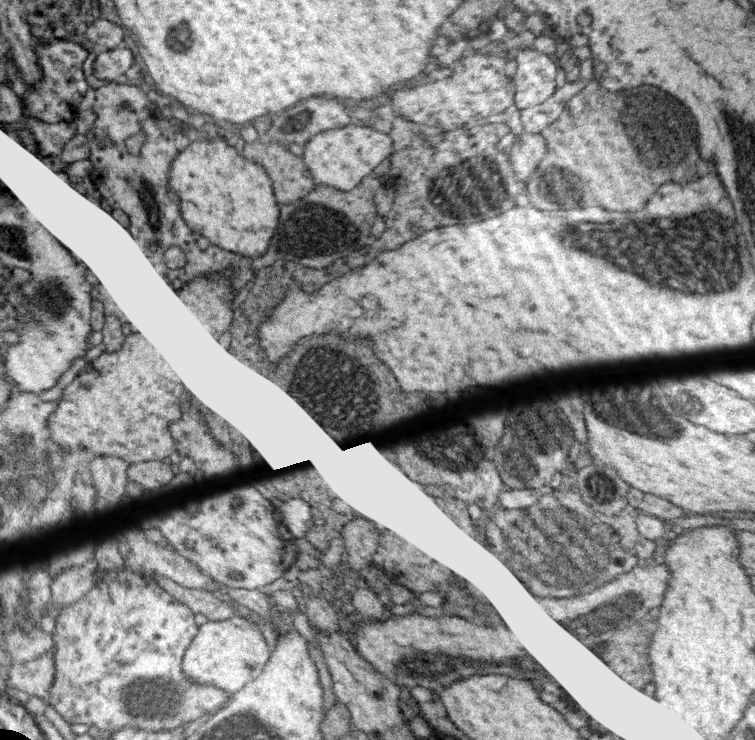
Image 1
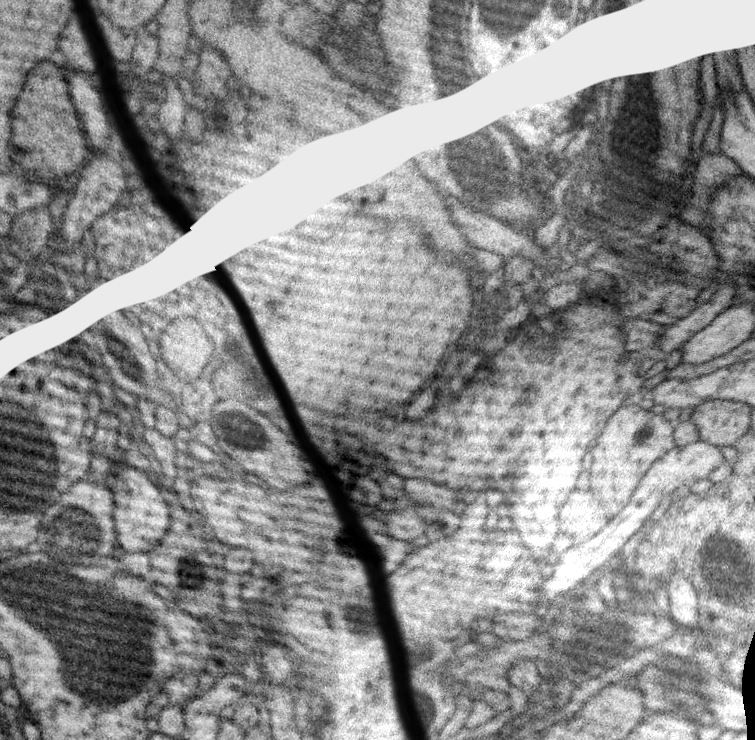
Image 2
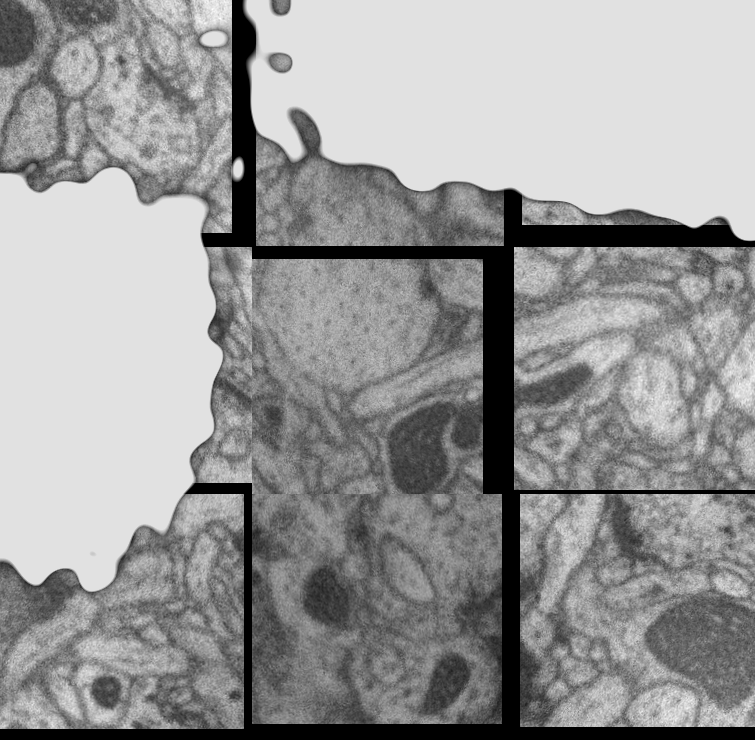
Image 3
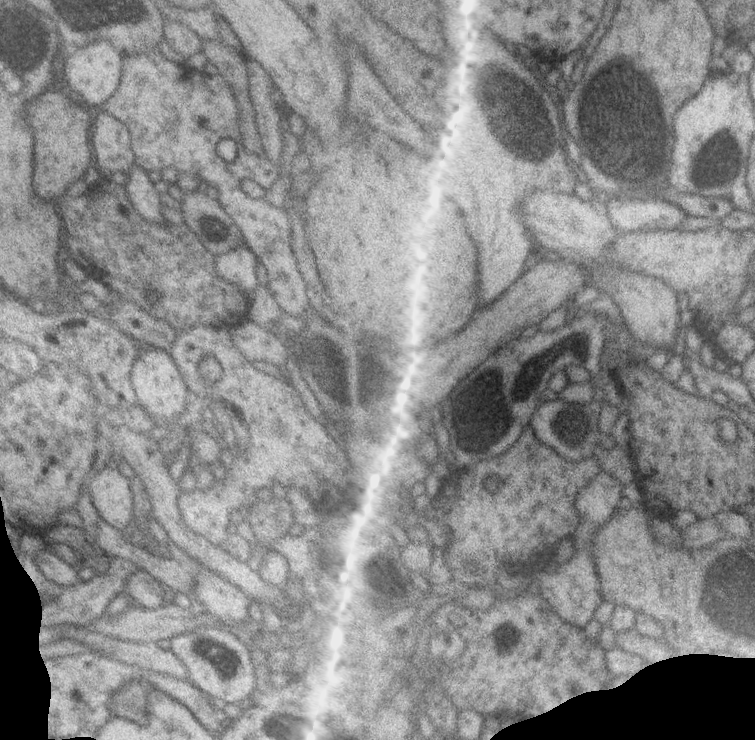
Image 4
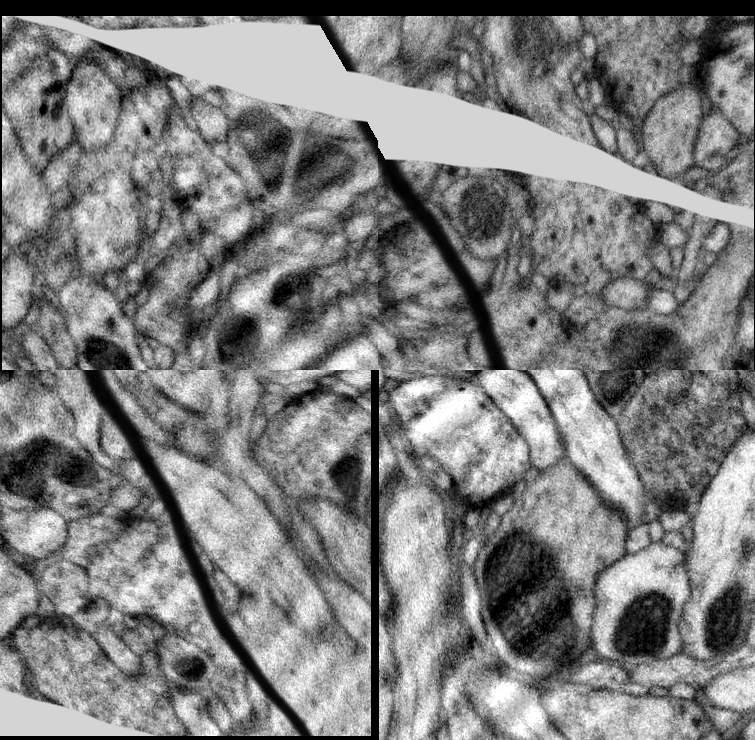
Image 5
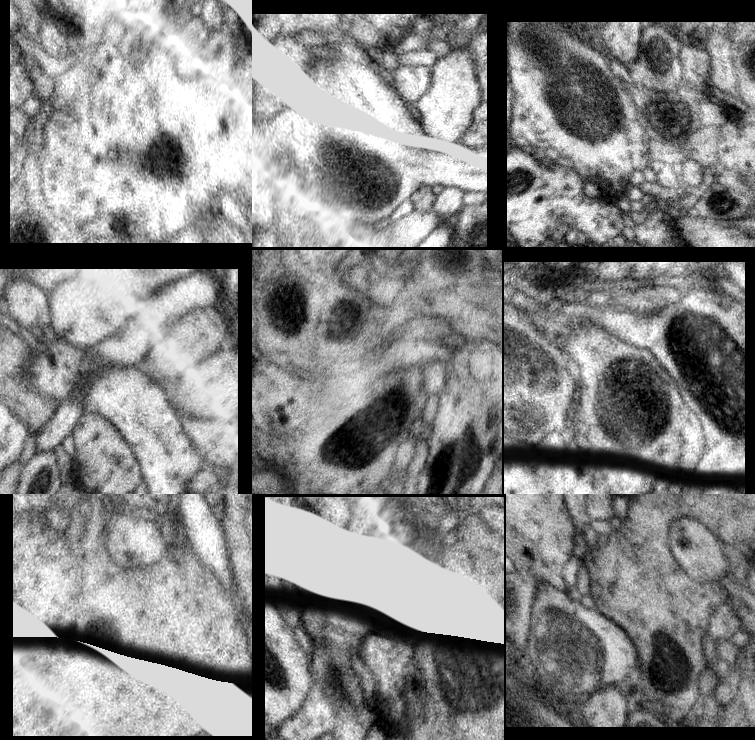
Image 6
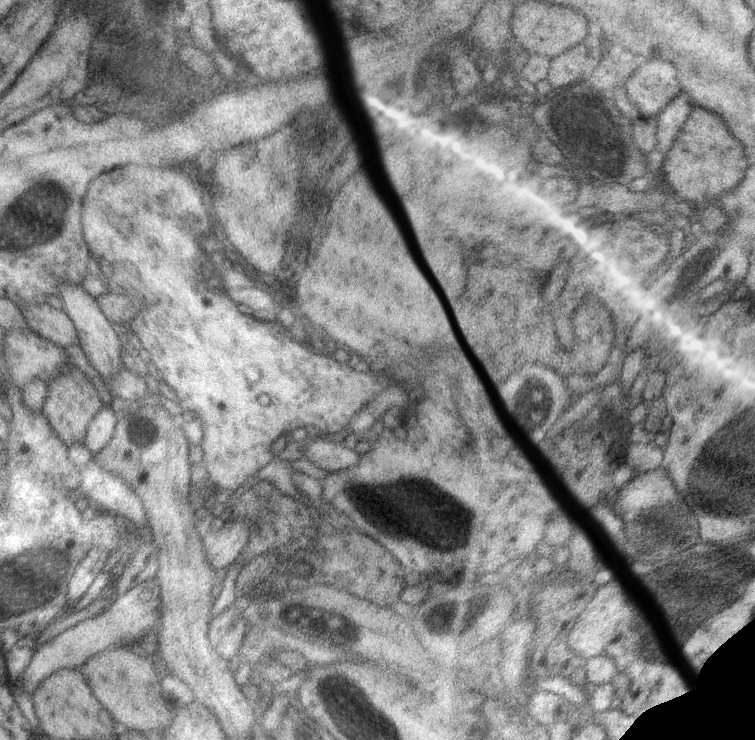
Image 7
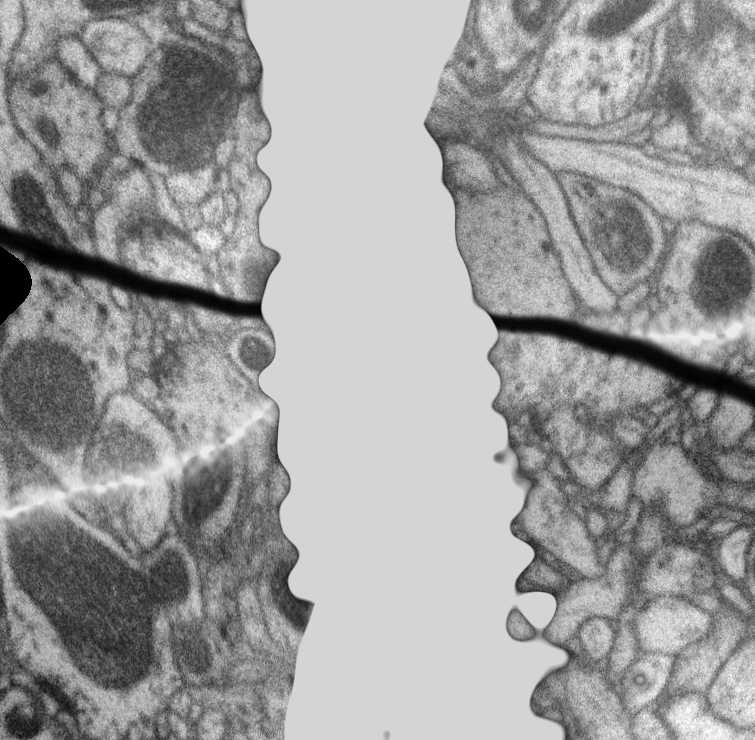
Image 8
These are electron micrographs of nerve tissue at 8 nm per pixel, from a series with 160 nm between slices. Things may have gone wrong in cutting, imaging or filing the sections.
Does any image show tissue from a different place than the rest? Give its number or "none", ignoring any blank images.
1

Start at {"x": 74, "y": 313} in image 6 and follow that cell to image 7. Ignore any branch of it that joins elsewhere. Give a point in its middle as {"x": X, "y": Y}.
{"x": 129, "y": 618}

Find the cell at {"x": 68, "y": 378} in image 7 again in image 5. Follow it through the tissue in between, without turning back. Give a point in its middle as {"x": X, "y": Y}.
{"x": 670, "y": 130}

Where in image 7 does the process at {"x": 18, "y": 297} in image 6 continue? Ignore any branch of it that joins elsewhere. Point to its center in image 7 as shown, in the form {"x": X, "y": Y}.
{"x": 227, "y": 632}

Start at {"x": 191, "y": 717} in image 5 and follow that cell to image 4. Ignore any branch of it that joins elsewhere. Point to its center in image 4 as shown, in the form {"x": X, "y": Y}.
{"x": 238, "y": 266}

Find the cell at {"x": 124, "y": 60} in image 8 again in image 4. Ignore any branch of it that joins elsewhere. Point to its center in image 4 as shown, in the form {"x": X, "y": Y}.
{"x": 91, "y": 74}

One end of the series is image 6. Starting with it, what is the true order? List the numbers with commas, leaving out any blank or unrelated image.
6, 8, 7, 2, 3, 4, 5

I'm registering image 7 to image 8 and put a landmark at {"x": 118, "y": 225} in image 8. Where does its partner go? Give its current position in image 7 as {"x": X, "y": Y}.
{"x": 663, "y": 219}

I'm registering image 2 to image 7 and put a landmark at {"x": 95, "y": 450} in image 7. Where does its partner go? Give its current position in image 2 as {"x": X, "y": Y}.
{"x": 688, "y": 443}

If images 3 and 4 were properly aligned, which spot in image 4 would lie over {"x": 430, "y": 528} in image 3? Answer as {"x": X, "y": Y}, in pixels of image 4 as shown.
{"x": 484, "y": 511}

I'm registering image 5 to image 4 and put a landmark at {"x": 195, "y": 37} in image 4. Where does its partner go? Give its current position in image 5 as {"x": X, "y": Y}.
{"x": 137, "y": 482}

